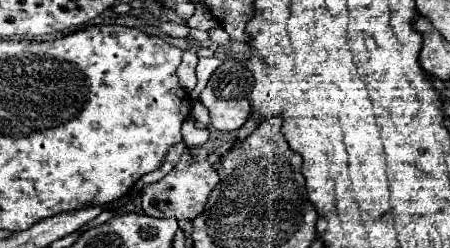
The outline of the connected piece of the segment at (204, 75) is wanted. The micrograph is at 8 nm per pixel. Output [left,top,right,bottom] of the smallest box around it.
[191,56,223,100]

